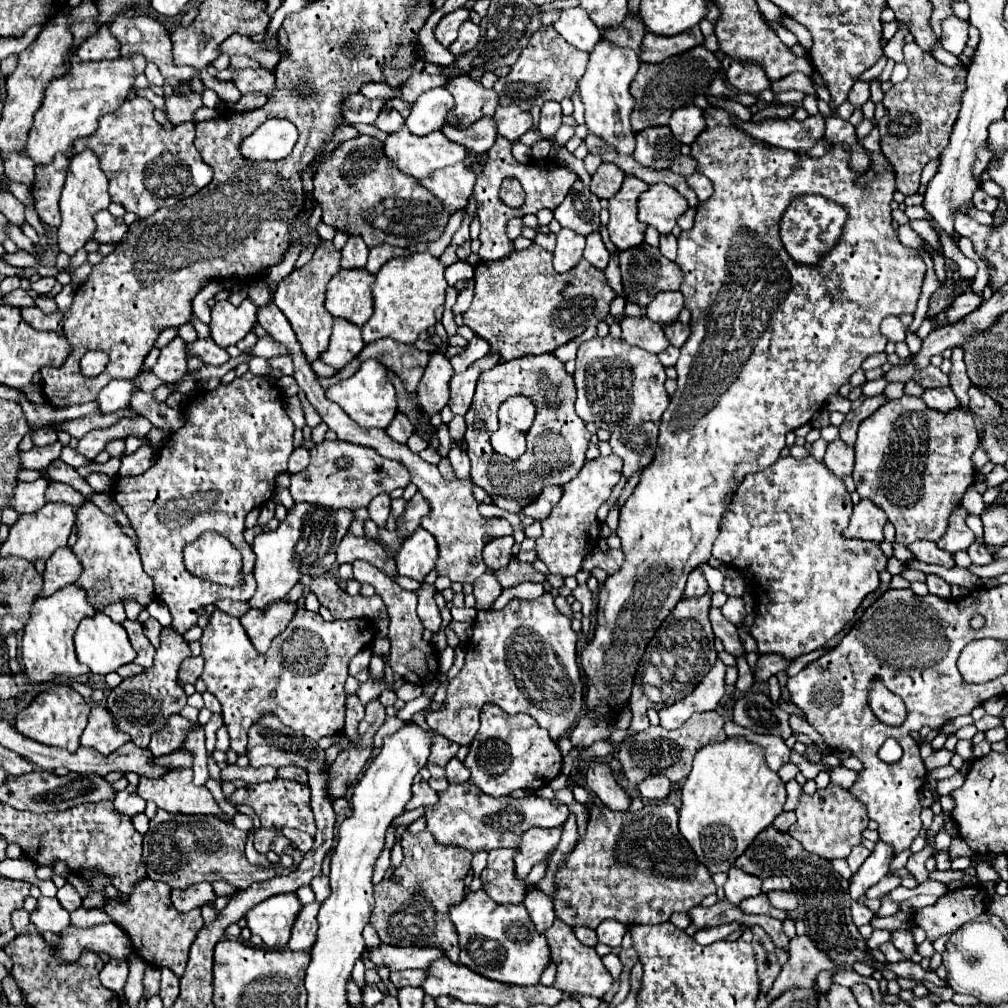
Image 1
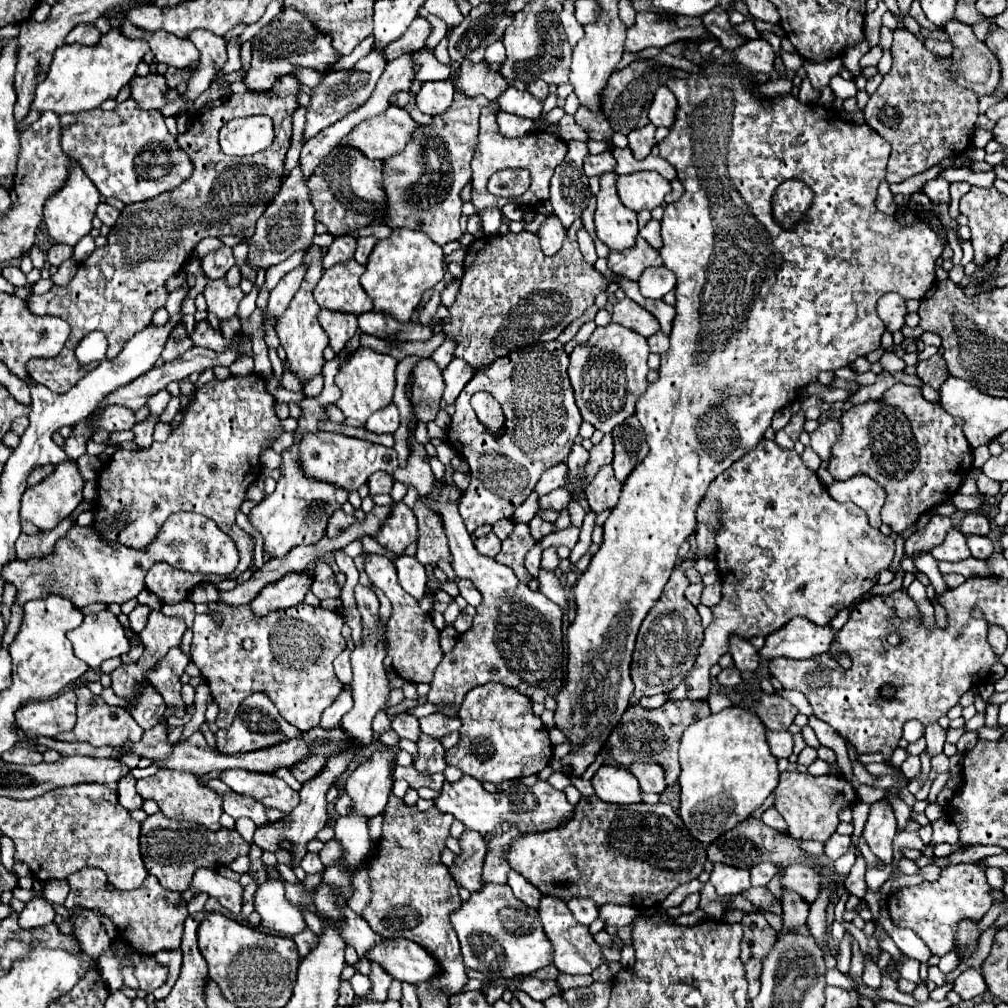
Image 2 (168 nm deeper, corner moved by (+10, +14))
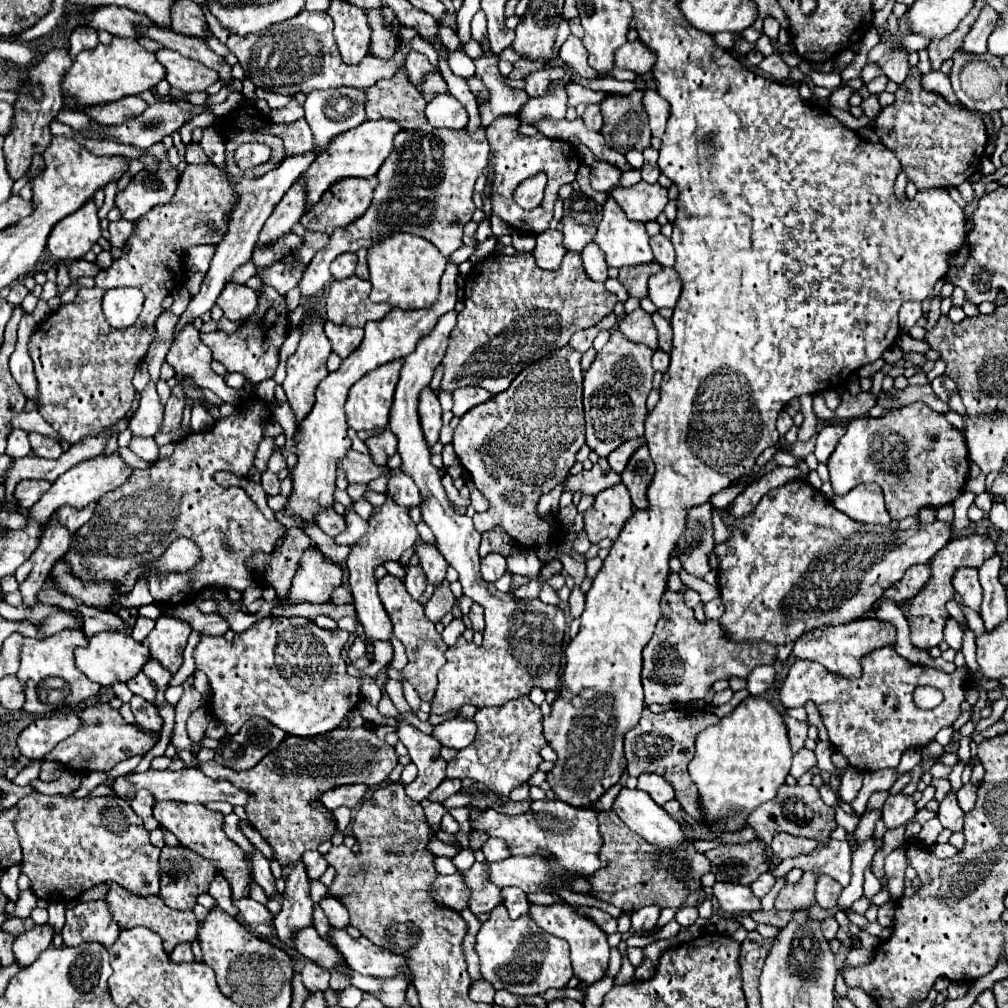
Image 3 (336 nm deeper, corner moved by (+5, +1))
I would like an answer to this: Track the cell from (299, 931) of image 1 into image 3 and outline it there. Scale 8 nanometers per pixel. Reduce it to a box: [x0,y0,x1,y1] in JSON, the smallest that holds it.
[302,962,330,992]

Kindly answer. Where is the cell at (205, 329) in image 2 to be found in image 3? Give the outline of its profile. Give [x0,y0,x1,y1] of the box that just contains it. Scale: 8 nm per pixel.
[202,286,290,384]

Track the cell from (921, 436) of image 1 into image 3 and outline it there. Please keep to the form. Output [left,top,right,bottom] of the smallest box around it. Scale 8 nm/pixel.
[826,402,968,520]

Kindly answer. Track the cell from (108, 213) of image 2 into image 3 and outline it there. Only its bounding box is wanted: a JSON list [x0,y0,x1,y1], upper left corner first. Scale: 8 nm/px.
[108,218,134,248]

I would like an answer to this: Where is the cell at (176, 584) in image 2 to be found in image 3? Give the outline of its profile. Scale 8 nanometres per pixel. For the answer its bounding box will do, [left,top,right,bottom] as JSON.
[60,400,284,604]

